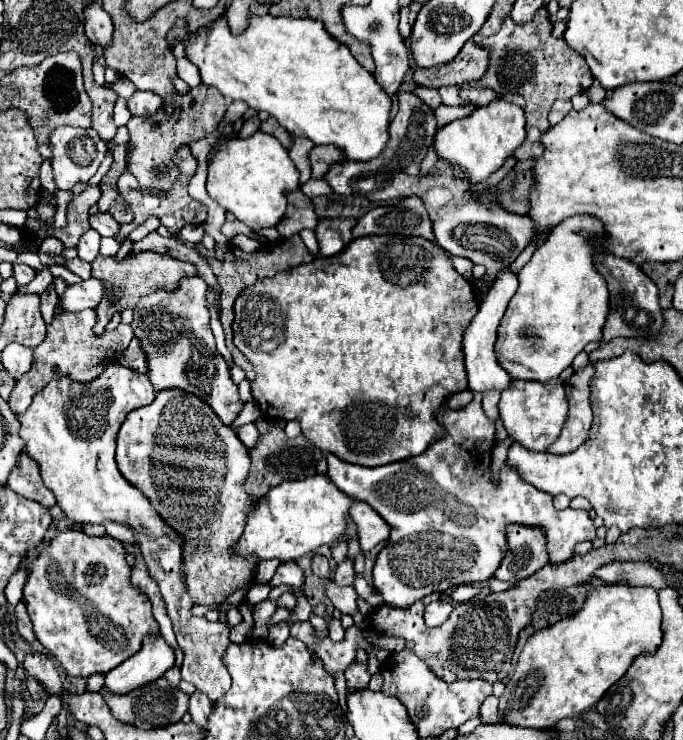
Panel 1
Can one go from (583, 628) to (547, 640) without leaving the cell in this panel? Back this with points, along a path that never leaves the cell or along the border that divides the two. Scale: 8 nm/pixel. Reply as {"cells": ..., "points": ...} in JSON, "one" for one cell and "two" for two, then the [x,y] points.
{"cells":"one","points":[[565,634]]}

